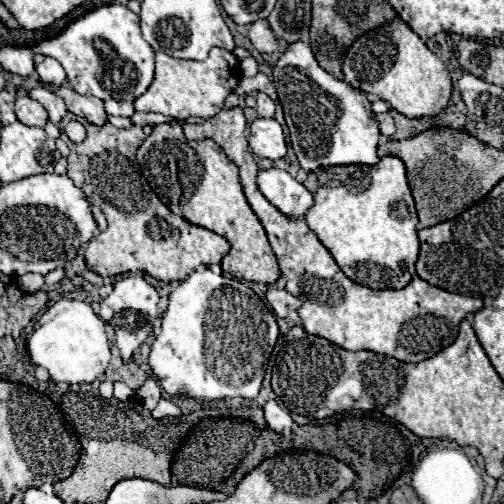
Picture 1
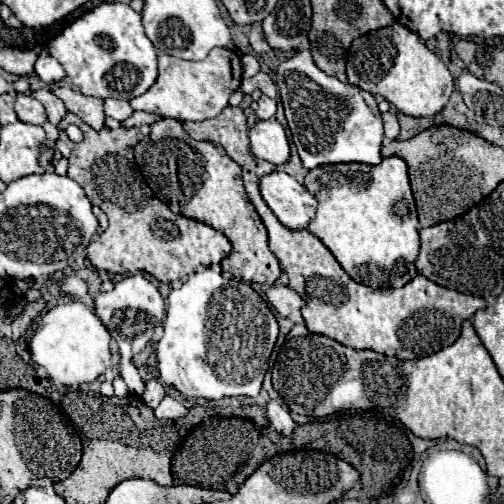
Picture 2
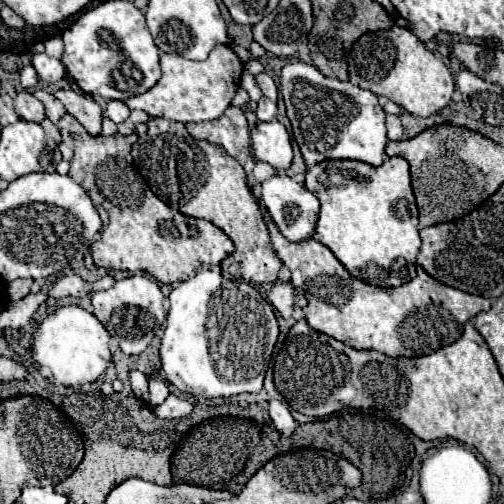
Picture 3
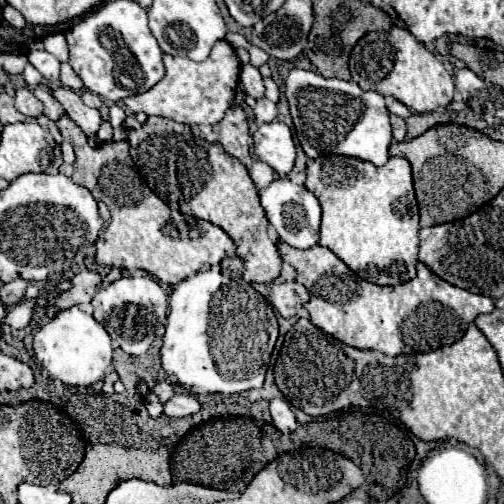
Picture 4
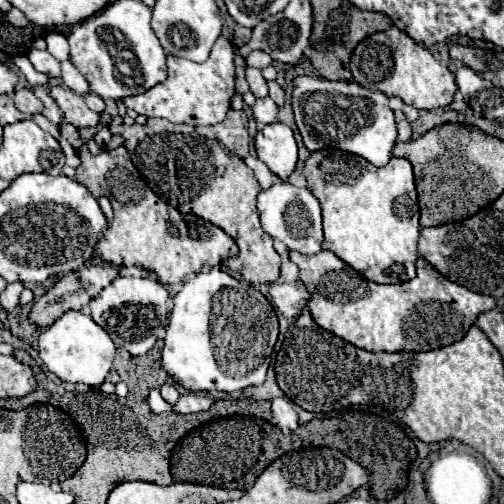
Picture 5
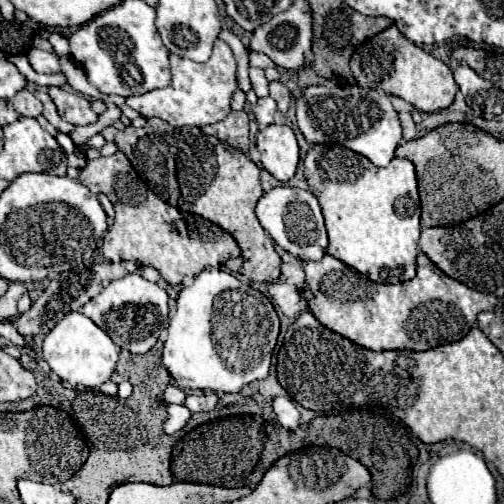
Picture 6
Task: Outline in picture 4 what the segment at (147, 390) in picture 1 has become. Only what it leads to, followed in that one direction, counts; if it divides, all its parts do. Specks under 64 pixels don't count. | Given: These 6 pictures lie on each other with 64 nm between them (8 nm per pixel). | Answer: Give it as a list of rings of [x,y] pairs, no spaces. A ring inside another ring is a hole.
[[[160,382],[160,384],[156,384],[152,390],[158,394],[158,398],[160,398],[162,402],[168,402],[168,400],[176,394],[176,392],[174,392],[174,386],[172,386],[170,382]]]

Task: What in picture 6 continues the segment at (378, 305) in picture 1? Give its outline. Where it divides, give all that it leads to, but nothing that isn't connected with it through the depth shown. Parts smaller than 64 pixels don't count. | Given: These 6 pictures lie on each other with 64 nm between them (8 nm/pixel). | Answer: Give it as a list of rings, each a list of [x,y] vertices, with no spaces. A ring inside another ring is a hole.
[[[232,110],[222,122],[204,126],[202,132],[216,136],[218,140],[226,142],[228,146],[234,146],[242,152],[248,152],[250,138],[248,138],[248,114],[246,112],[234,112]],[[424,252],[418,254],[418,270],[416,276],[408,282],[400,284],[376,284],[358,274],[356,270],[348,268],[340,260],[336,260],[330,254],[324,254],[320,262],[306,262],[306,284],[310,286],[314,300],[308,302],[310,312],[332,332],[342,334],[344,338],[352,340],[358,346],[364,346],[368,350],[430,350],[438,344],[446,342],[458,342],[462,340],[474,326],[476,326],[476,316],[482,310],[492,310],[498,302],[496,296],[476,292],[468,286],[464,286],[458,280],[452,280],[446,276]]]

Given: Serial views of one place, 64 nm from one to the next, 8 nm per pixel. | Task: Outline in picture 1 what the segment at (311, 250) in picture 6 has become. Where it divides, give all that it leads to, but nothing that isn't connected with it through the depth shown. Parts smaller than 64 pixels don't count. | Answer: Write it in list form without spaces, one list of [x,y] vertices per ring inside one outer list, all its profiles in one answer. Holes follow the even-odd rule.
[[[270,168],[258,172],[258,188],[264,198],[290,220],[306,218],[306,212],[312,208],[312,194],[296,182],[288,172]]]

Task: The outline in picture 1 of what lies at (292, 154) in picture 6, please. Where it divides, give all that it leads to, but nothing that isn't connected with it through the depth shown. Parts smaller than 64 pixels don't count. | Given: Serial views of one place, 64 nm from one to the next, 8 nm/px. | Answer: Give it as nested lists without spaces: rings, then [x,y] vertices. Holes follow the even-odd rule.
[[[256,118],[250,124],[250,136],[248,136],[250,150],[258,158],[268,158],[268,160],[280,160],[286,156],[286,138],[284,130],[276,120],[264,120]]]

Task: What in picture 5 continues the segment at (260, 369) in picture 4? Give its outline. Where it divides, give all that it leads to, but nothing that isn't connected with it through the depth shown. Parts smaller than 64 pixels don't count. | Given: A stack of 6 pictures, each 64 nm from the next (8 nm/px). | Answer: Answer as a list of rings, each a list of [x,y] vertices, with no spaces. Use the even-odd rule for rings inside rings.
[[[220,268],[202,270],[174,296],[162,348],[162,368],[176,384],[192,392],[240,392],[266,380],[276,338],[278,318],[262,292]]]

